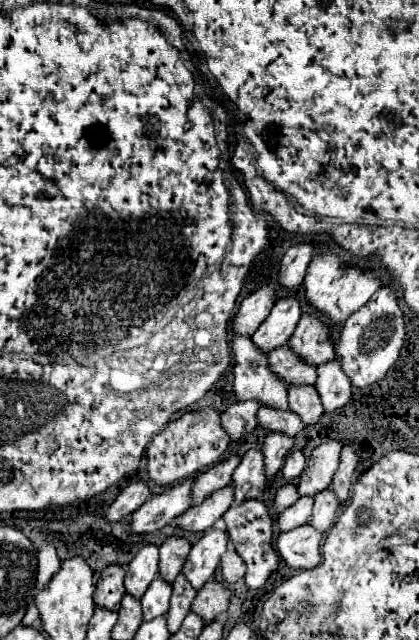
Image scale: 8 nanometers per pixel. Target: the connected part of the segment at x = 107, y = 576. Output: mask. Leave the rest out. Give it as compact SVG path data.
M109 566L101 572L101 578L99 578L95 594L93 594L95 606L109 608L113 612L119 610L121 598L125 596L123 576L125 576L125 570L121 566Z

